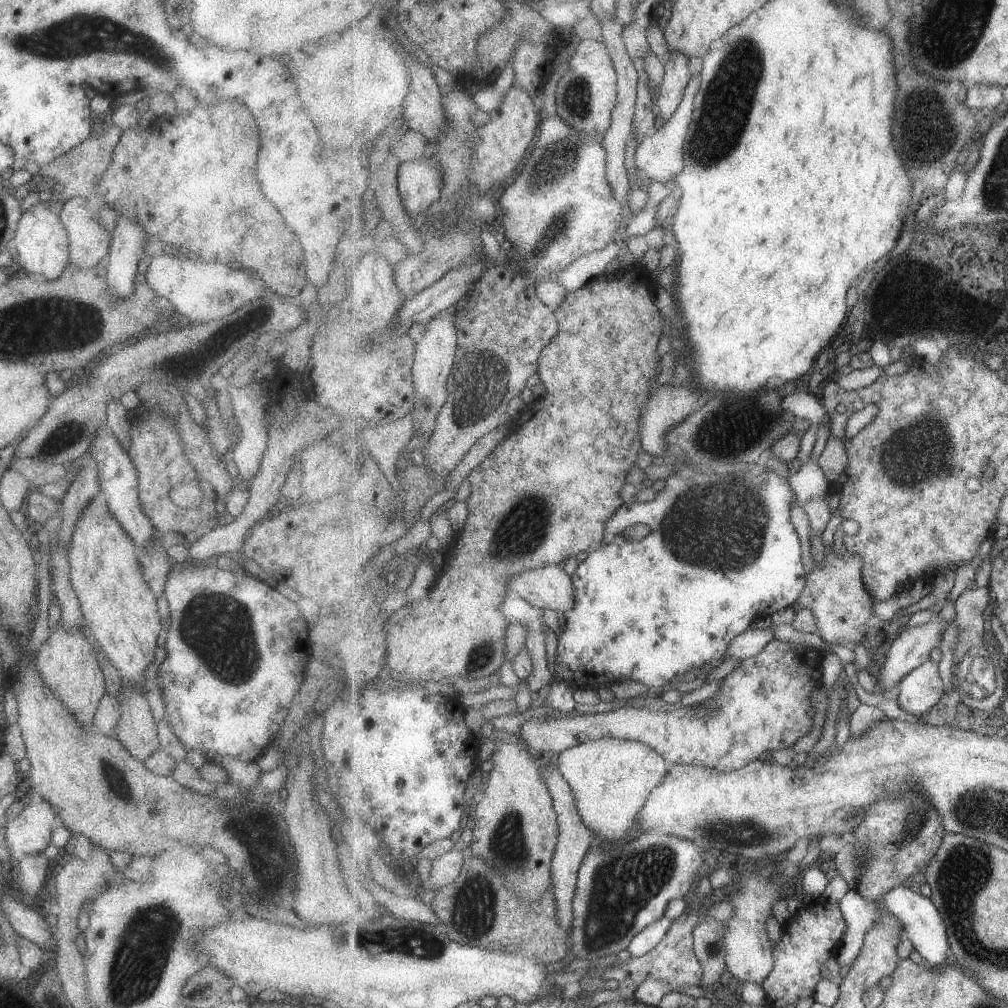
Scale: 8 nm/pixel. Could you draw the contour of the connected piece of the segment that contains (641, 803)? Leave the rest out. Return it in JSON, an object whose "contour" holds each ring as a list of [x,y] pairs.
{"contour":[[[599,738],[565,750],[557,759],[559,772],[573,790],[583,824],[595,834],[601,846],[611,846],[635,826],[637,814],[645,808],[649,794],[659,786],[669,772],[661,754],[643,742]]]}

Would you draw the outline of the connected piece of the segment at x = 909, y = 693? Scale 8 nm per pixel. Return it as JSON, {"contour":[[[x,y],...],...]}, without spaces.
{"contour":[[[929,660],[907,674],[899,687],[898,705],[907,713],[906,719],[914,721],[936,708],[945,694],[946,684],[940,674],[940,664]]]}

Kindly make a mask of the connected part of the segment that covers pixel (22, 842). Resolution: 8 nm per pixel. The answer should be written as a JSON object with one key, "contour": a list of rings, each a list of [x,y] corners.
{"contour":[[[31,804],[5,824],[5,844],[15,861],[25,854],[39,854],[50,844],[51,830],[58,819],[49,804]]]}

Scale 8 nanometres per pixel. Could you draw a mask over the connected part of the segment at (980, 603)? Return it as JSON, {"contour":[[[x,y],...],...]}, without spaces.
{"contour":[[[972,583],[970,588],[961,593],[955,602],[955,622],[959,628],[959,646],[955,648],[955,668],[973,646],[985,644],[983,634],[987,630],[983,626],[985,618],[983,609],[991,601],[989,589],[988,587],[977,588]]]}

